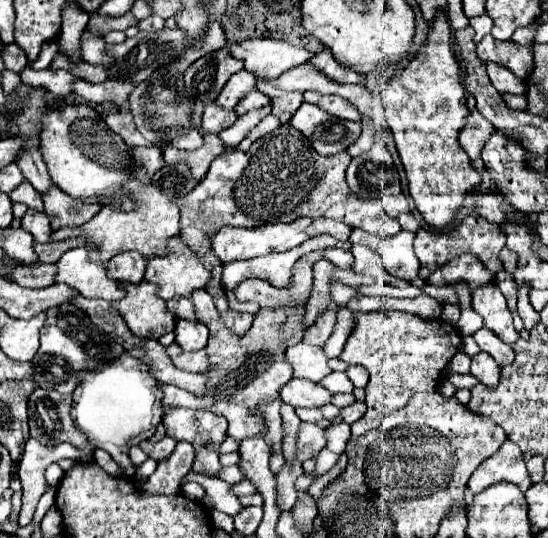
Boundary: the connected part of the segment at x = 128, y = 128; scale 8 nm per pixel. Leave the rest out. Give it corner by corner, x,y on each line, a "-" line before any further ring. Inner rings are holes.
110,113
106,117
108,127
118,133
130,147
156,147
156,143
148,141
146,137
142,137
142,133
136,129
136,123
132,119
132,113

